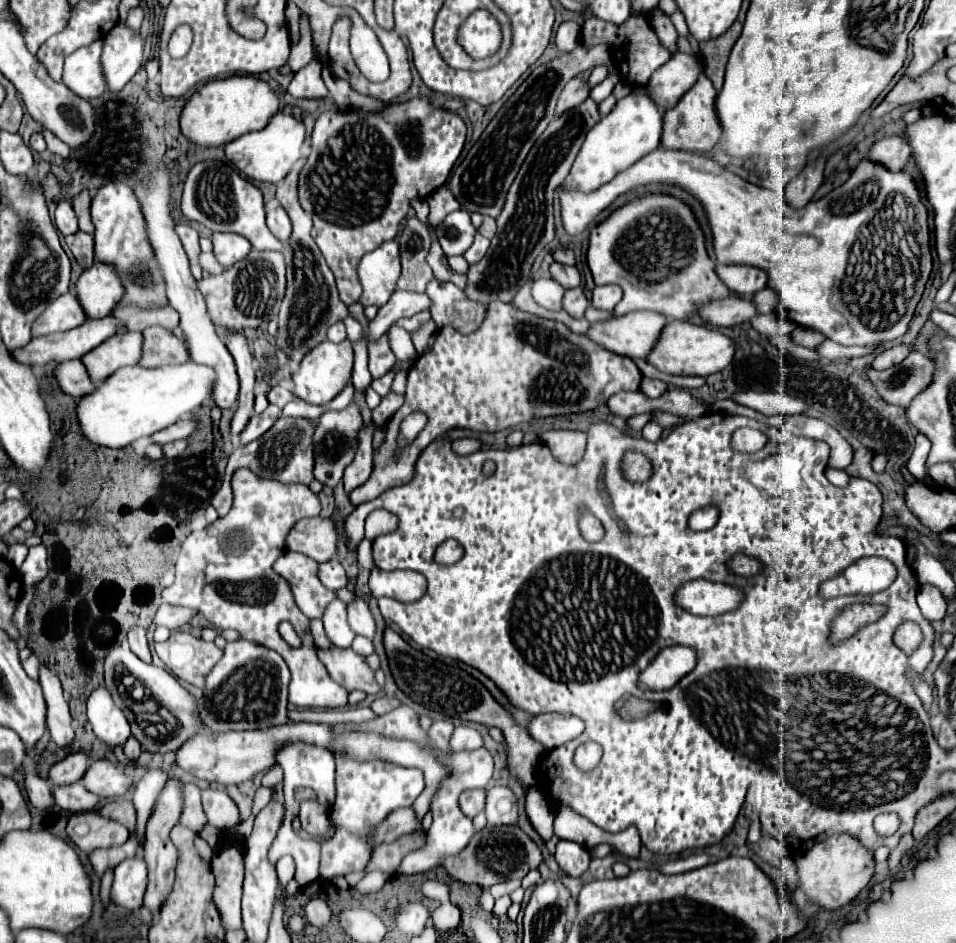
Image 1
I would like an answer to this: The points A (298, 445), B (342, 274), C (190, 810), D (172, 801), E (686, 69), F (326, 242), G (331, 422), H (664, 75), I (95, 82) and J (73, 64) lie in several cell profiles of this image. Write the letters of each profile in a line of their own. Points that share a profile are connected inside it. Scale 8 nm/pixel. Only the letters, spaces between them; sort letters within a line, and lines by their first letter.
A
B F
C
D
E H
G
I J

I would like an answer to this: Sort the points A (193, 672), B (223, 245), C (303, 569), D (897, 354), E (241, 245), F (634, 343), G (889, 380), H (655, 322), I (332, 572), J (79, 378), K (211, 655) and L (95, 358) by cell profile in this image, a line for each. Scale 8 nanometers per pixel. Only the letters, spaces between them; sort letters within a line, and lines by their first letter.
A K
B E
C
D
F H
G
I
J
L

